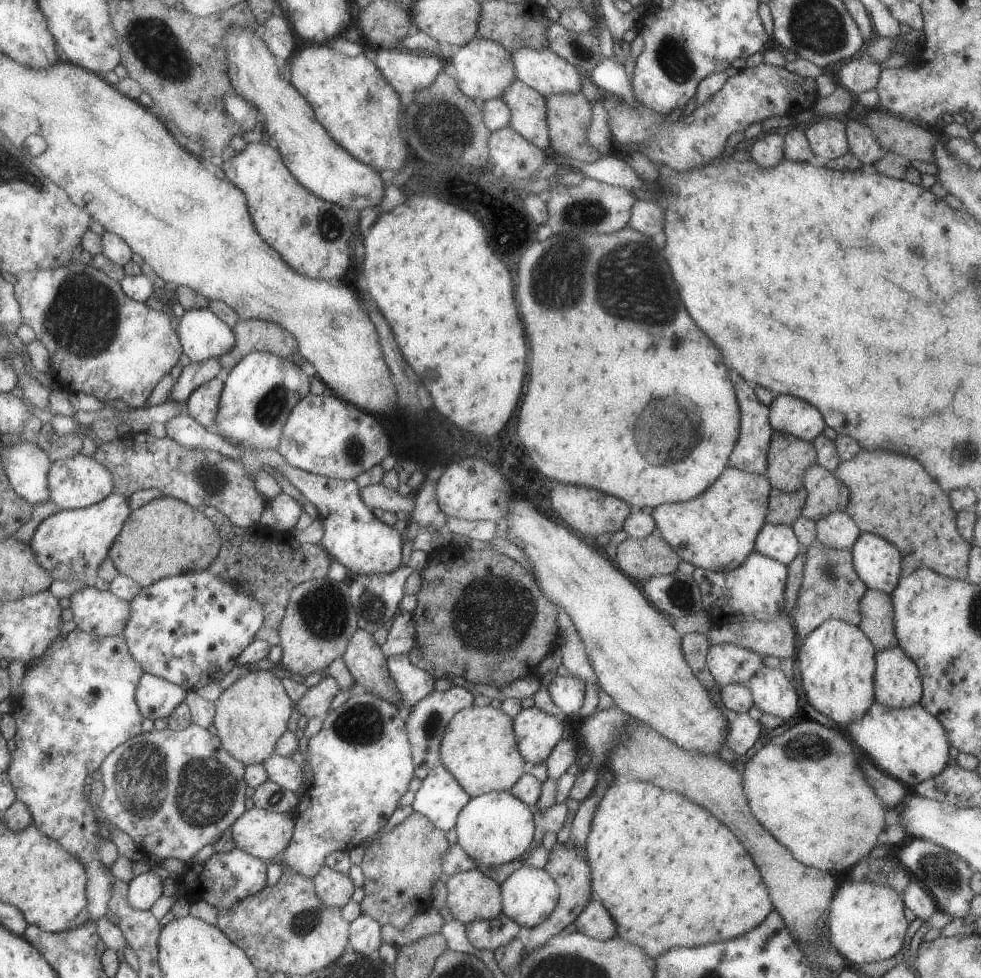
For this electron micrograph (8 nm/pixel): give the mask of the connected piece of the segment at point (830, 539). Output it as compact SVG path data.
M846 511L831 512L815 523L817 541L833 549L851 549L861 533Z

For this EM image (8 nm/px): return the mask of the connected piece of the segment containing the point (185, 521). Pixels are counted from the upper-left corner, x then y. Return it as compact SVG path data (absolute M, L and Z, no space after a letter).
M158 497L147 502L143 507L131 510L120 534L112 543L109 557L116 565L120 575L126 575L141 587L147 587L163 578L168 578L186 571L206 571L213 560L219 555L221 538L214 523L203 513L202 509L194 508L187 502L176 497Z

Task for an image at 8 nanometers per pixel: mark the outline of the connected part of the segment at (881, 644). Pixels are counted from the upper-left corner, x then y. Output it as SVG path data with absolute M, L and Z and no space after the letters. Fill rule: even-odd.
M866 589L859 602L859 627L877 651L899 646L894 626L894 607L891 595Z

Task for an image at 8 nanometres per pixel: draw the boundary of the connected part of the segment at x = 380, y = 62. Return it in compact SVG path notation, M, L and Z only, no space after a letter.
M385 47L372 58L399 94L416 94L429 87L440 71L447 68L446 62L436 55L402 48Z

